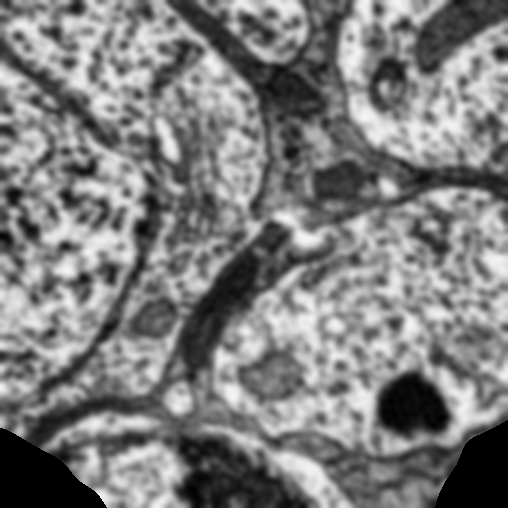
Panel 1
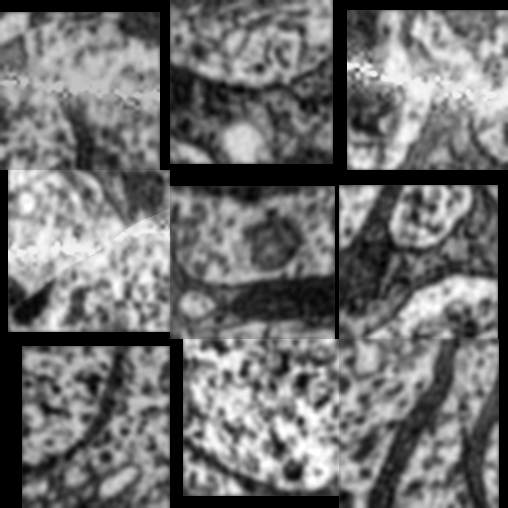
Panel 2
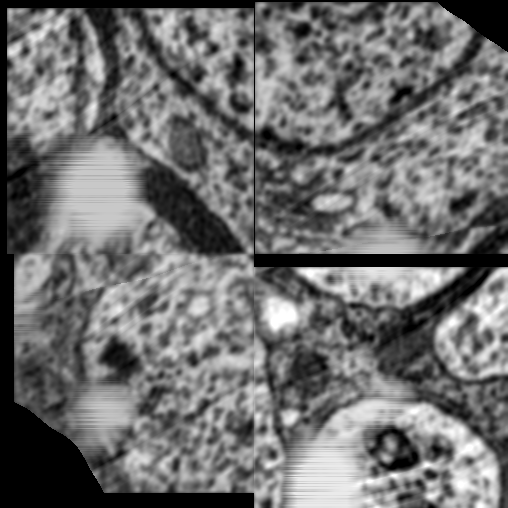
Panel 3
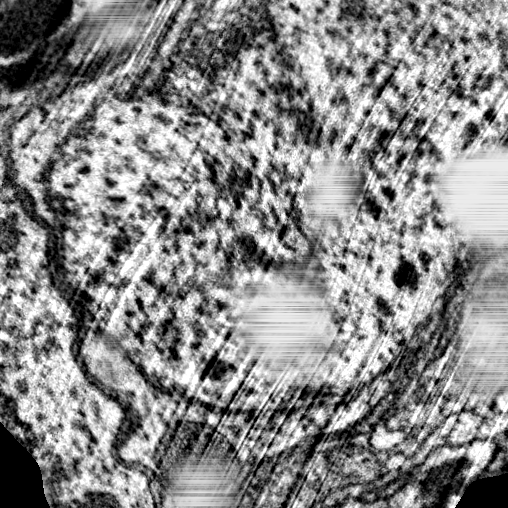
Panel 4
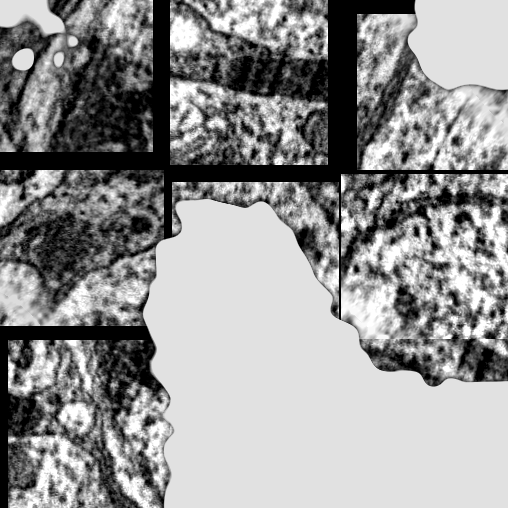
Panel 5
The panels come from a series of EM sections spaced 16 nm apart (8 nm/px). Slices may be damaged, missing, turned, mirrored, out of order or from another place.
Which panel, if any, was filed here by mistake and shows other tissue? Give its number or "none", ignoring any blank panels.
4

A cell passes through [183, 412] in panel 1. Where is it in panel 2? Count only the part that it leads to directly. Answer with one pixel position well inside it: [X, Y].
[196, 305]

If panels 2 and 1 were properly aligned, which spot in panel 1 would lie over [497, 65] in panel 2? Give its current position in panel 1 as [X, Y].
[330, 377]

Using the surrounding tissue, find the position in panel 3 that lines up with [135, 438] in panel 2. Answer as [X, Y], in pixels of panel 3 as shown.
[377, 168]

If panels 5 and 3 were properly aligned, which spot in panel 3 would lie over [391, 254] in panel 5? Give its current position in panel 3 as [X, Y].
[319, 121]

